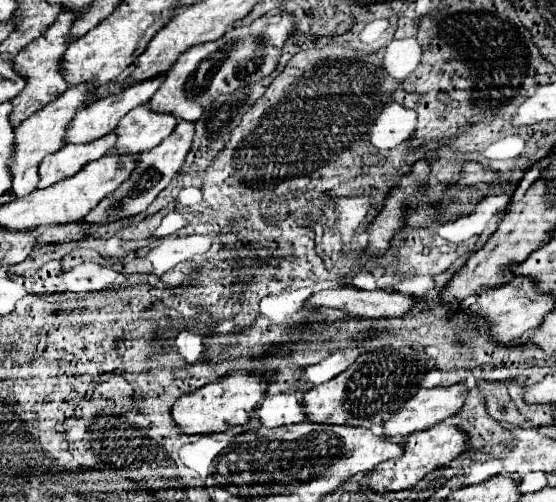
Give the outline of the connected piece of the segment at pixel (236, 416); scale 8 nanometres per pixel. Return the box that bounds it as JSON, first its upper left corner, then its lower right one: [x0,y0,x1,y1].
[170,369,274,435]

